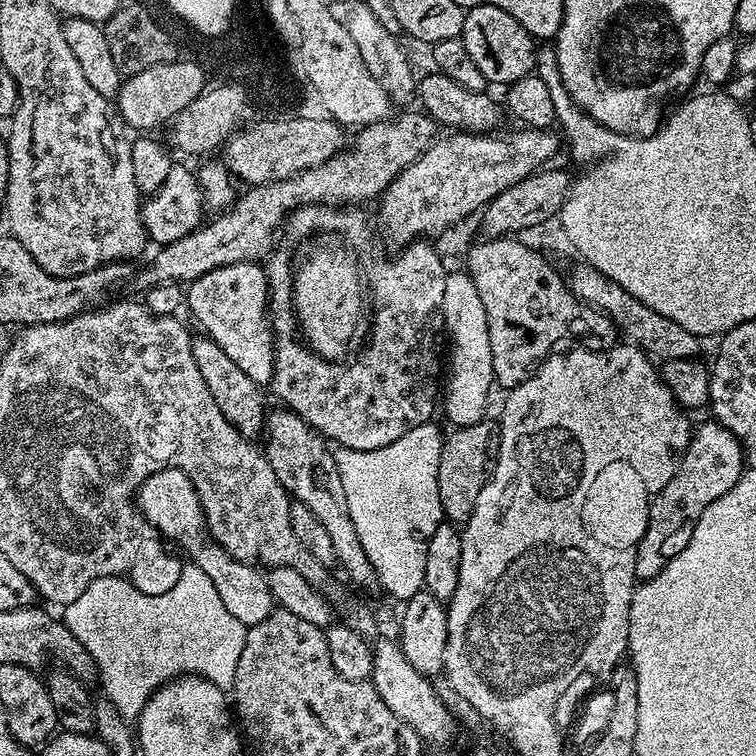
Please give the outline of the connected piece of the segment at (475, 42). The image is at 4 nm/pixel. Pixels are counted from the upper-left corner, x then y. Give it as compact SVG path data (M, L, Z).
M486 2L467 9L464 13L464 35L462 37L466 51L482 74L486 74L489 85L507 86L518 82L523 76L533 75L536 64L537 41L506 10L490 6Z

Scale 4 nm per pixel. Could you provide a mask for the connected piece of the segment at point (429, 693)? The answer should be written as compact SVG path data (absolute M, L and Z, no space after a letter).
M395 639L375 641L370 682L378 690L382 702L386 702L390 710L394 710L403 724L413 728L421 741L446 744L451 740L454 726L456 727L452 711L444 705L425 673L414 670L414 666L406 662L404 651Z

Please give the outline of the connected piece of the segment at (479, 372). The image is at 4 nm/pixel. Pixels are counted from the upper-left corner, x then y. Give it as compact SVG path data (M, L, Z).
M467 271L448 272L446 290L442 293L444 326L452 335L452 365L446 368L446 387L442 392L442 412L448 415L449 425L461 428L485 419L488 395L494 389L494 358L490 354L490 330L486 326L486 309Z

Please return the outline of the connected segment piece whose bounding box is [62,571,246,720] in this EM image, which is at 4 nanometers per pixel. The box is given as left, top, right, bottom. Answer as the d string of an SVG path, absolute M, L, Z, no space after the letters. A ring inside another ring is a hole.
M202 571L198 574L196 592L192 596L187 592L180 604L166 609L153 608L152 597L140 594L127 578L107 576L92 582L74 602L65 605L63 612L64 624L91 654L95 671L100 674L103 695L127 720L137 719L152 693L177 676L205 676L227 689L238 670L238 658L242 658L246 626L222 606L218 590L214 590L210 578Z

